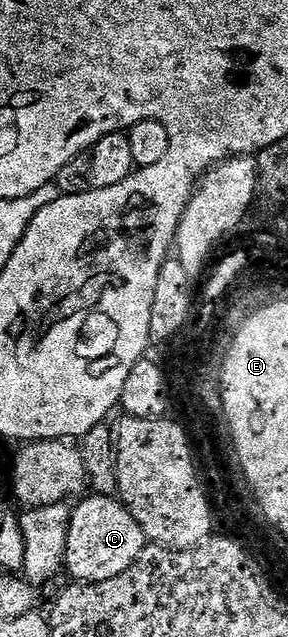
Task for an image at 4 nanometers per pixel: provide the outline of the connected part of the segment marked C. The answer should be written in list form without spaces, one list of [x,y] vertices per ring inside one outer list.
[[[116,497],[85,498],[74,508],[65,530],[65,566],[78,583],[102,582],[131,568],[146,546],[145,534]]]

